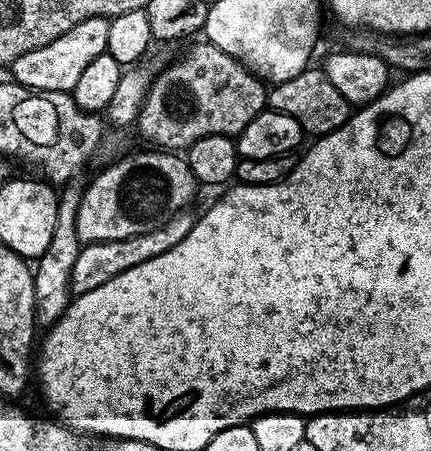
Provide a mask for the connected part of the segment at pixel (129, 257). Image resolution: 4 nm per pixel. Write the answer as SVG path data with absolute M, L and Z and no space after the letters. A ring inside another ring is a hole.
M184 212L173 215L165 224L141 236L129 236L125 240L86 243L80 249L77 264L71 273L72 295L78 296L85 292L93 292L93 288L101 288L101 284L113 280L113 276L121 276L121 272L129 272L129 268L137 268L137 264L145 264L145 260L153 260L153 256L161 256L161 252L169 252L173 244L181 244L181 240L189 236L195 220L194 213Z

